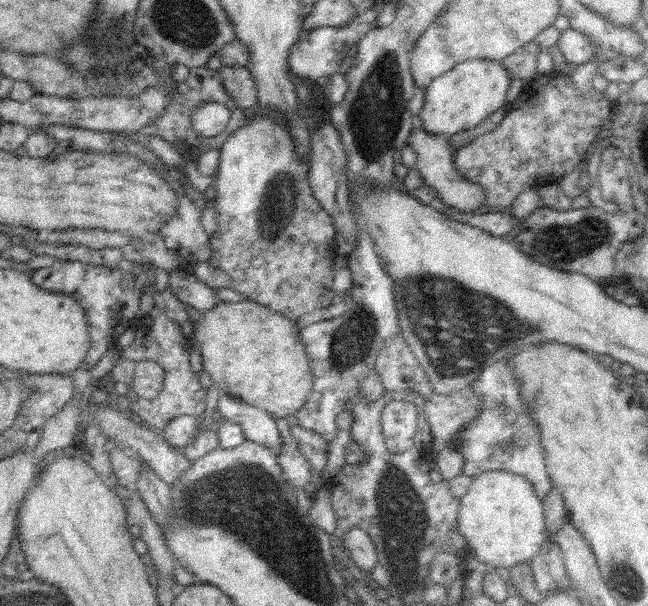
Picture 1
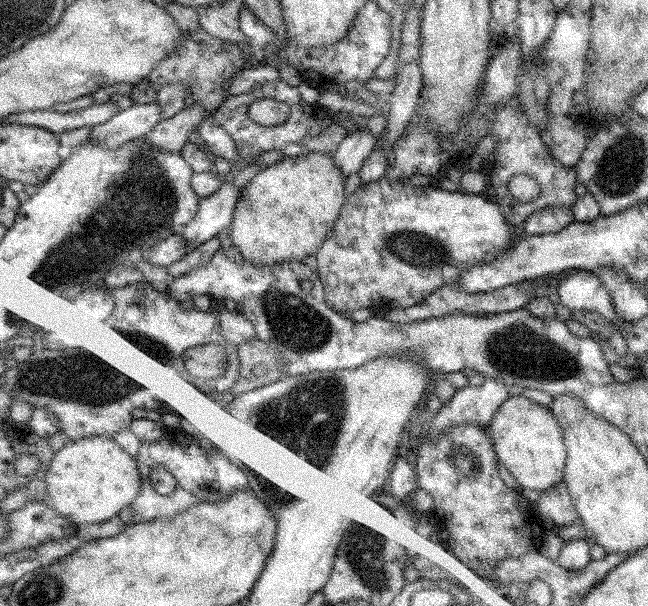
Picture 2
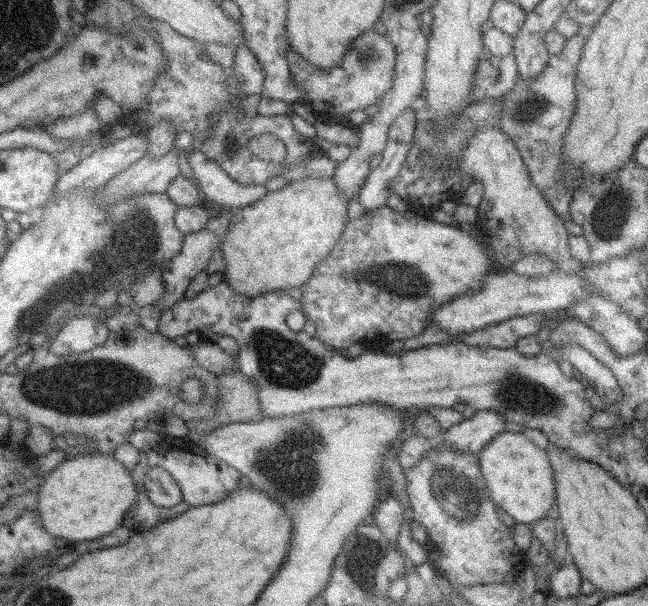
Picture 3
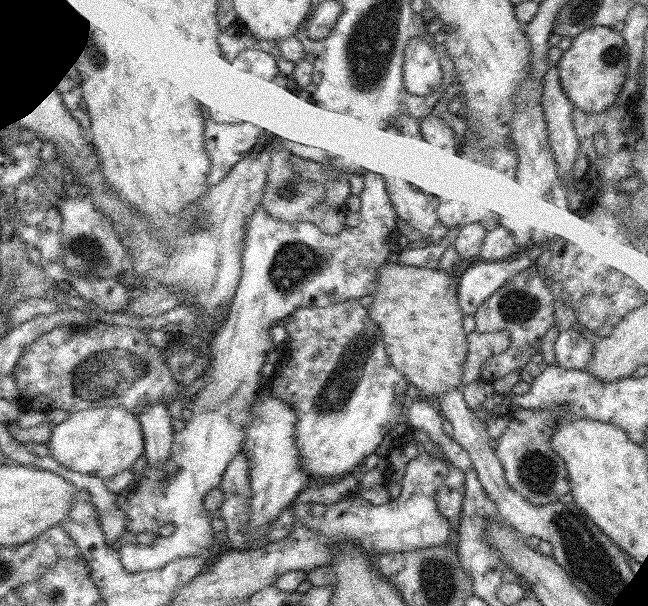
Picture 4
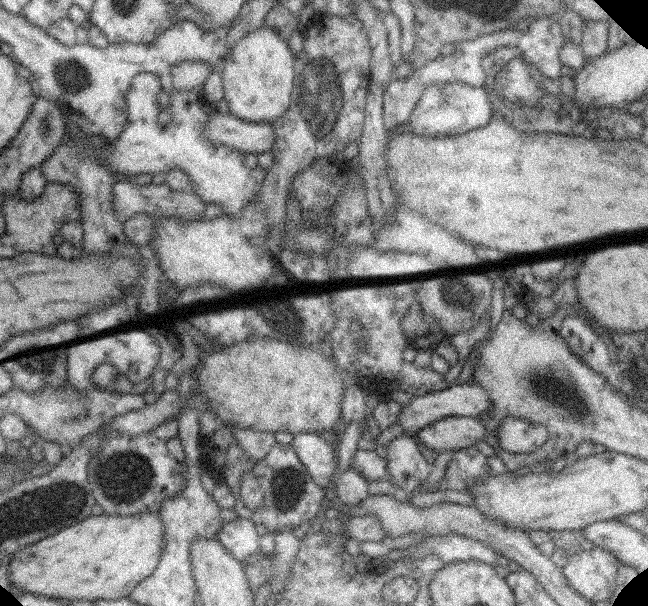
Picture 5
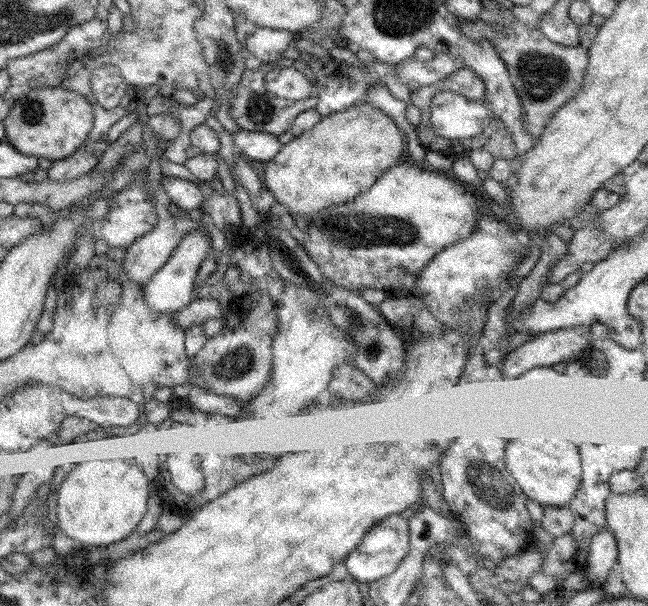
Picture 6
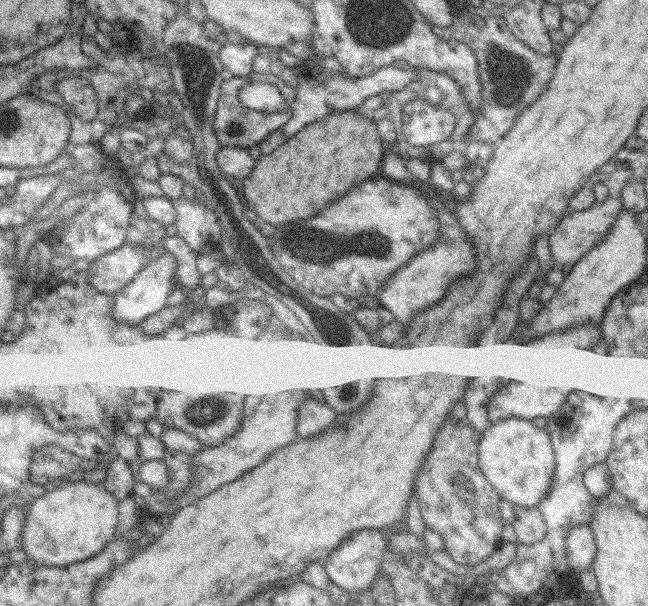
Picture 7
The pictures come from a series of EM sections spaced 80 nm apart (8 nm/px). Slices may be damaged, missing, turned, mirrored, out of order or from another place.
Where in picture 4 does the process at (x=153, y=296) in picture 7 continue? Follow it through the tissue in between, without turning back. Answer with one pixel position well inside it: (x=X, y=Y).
(x=418, y=209)

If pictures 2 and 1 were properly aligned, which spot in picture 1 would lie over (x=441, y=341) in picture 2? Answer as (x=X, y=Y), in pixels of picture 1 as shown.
(x=367, y=191)

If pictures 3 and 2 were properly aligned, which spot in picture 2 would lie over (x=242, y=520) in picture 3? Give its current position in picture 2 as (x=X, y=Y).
(x=236, y=514)

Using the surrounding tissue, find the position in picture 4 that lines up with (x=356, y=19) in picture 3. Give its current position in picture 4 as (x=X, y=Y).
(x=578, y=480)

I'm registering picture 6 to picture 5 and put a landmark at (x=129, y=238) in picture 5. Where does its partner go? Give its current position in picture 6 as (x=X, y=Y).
(x=559, y=227)

